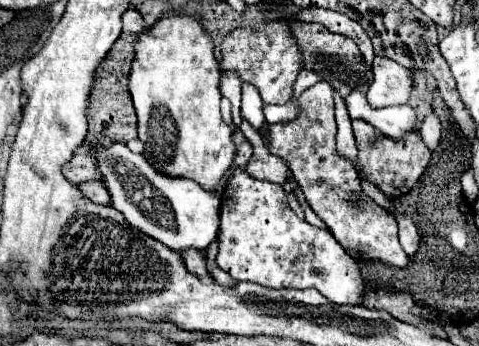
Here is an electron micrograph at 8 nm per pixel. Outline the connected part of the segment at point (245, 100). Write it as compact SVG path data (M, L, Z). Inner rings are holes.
M248 82L242 86L242 118L248 120L254 128L260 128L266 122L262 114L262 98Z

